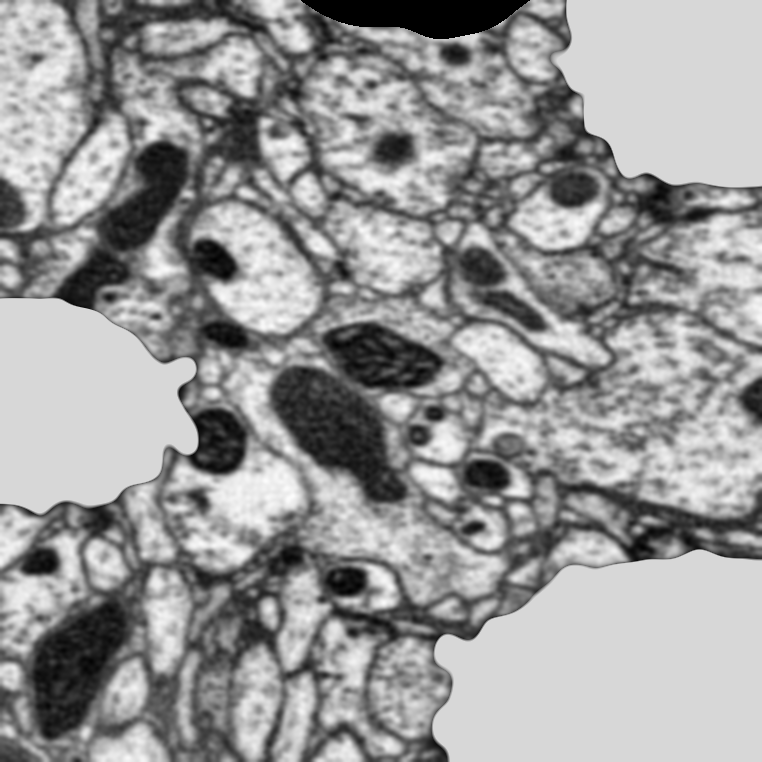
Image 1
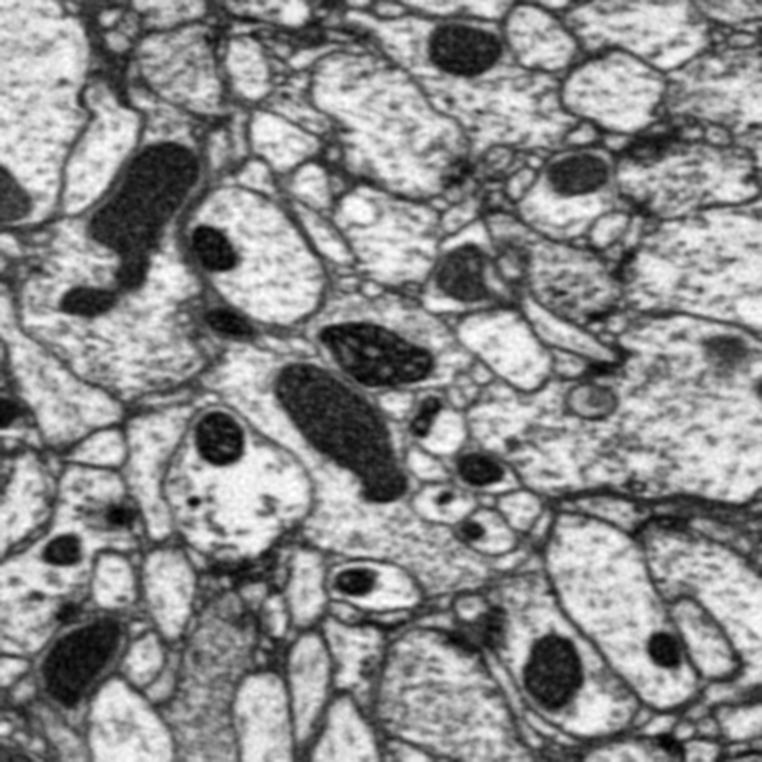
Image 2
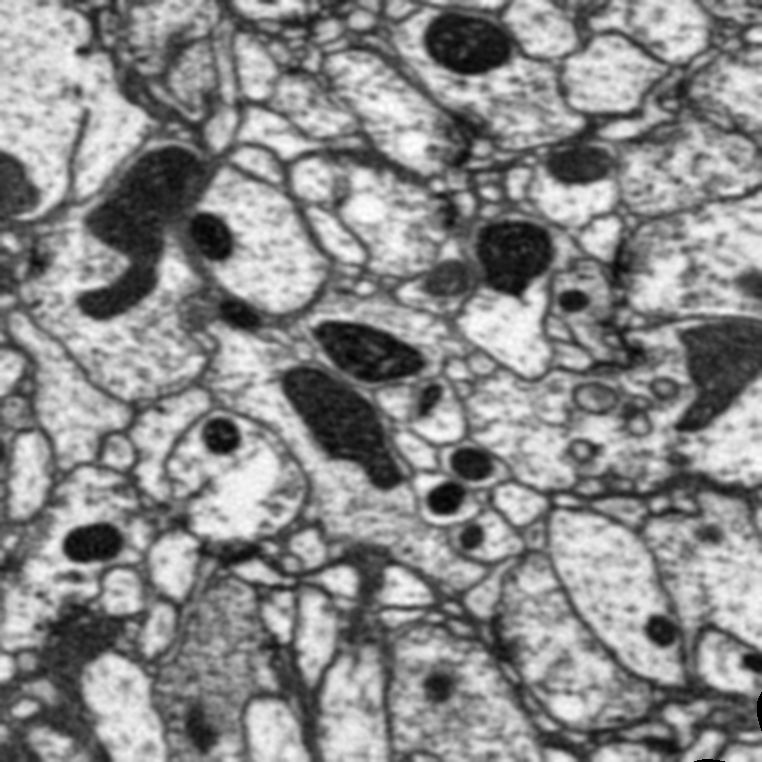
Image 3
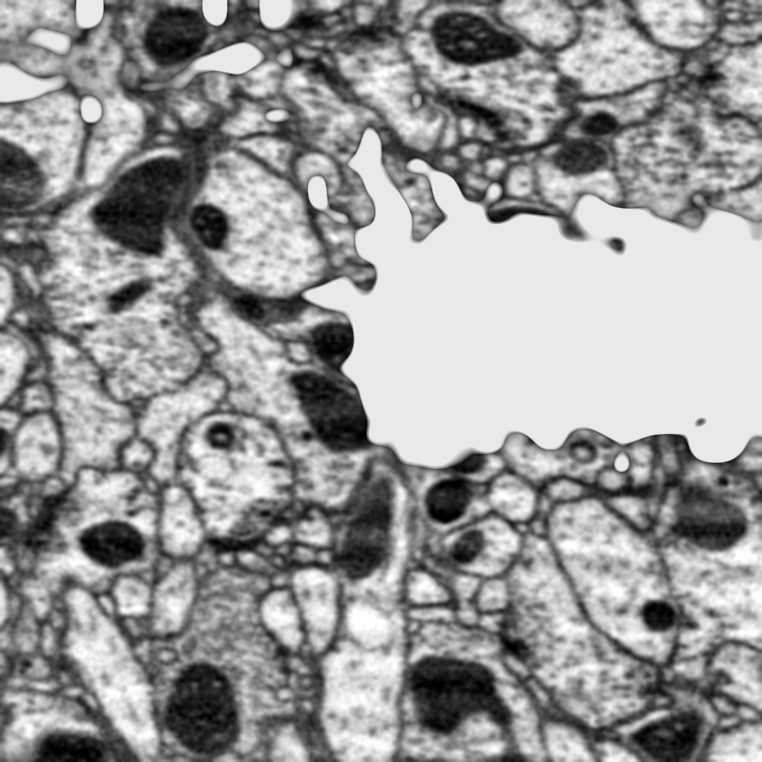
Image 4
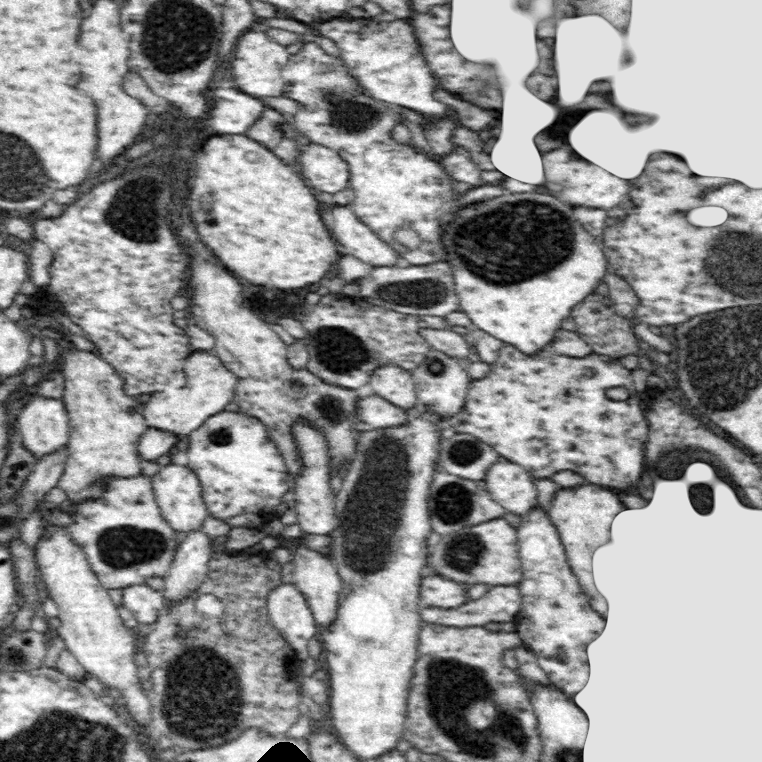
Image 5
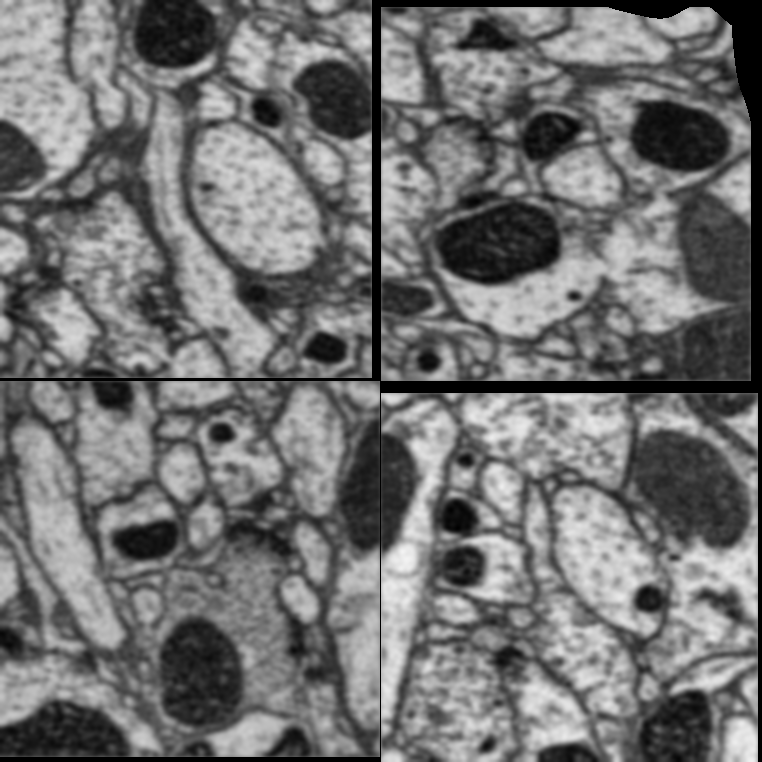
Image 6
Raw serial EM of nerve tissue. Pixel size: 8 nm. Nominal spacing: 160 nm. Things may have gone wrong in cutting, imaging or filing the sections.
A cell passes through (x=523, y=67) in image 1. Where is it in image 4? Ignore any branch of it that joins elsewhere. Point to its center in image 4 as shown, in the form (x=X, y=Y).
(x=542, y=18)

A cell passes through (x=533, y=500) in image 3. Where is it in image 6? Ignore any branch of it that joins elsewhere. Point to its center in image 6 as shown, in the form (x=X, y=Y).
(x=502, y=485)

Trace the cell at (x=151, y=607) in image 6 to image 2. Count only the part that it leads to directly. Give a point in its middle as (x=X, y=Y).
(x=115, y=585)

